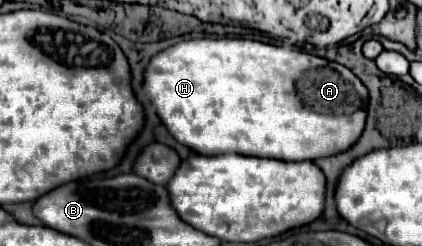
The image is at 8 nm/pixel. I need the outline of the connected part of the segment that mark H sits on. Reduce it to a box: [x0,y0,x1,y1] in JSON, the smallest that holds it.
[145,38,367,161]

